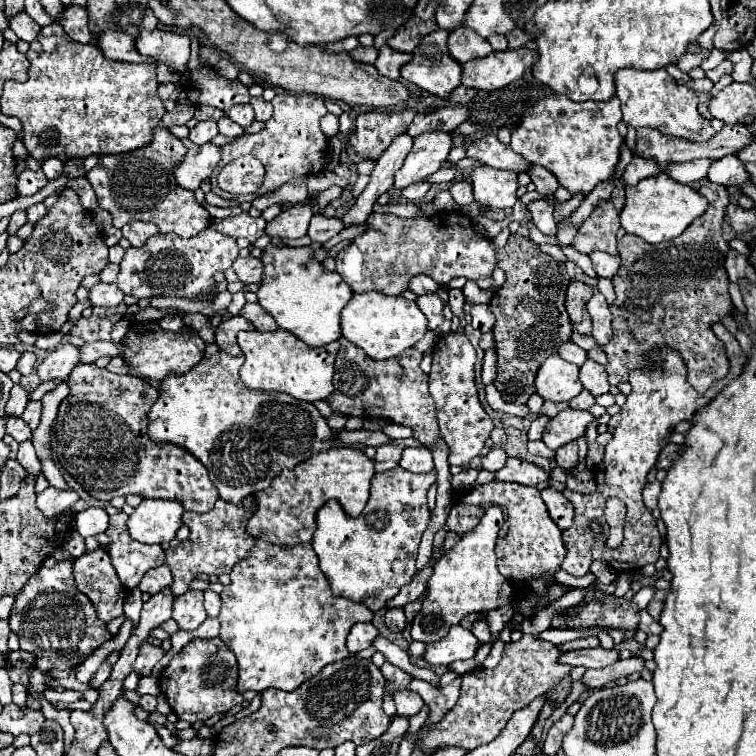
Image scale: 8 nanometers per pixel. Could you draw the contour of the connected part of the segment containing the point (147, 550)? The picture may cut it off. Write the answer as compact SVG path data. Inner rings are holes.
M124 511L110 517L110 527L106 529L110 539L108 555L122 585L134 589L148 569L164 563L164 549L162 545L146 545L132 539L126 531L126 519L128 515Z

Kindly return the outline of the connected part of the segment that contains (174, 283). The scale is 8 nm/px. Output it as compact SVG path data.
M206 227L202 233L190 239L180 239L174 235L152 235L142 247L126 249L120 261L118 289L124 295L136 299L152 299L154 295L186 297L194 301L208 301L212 287L216 287L214 273L226 271L232 261L238 257L236 239L226 237L212 227Z

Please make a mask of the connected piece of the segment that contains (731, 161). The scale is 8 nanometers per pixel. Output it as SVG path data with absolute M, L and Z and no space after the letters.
M728 155L728 157L722 157L722 159L714 161L714 165L710 165L708 179L712 183L724 185L724 187L744 185L746 181L750 181L750 173L746 171L744 163L736 155Z

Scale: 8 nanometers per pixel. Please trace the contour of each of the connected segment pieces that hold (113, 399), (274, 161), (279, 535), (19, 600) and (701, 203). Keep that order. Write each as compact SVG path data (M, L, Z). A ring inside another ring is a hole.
M76 365L68 377L70 395L62 401L56 419L56 455L60 465L84 487L84 491L108 503L114 495L140 495L140 497L162 497L188 503L188 511L206 513L218 501L218 491L214 489L206 467L186 449L174 443L156 443L148 437L148 411L158 401L160 393L142 377L136 375L116 375L108 369L98 369L94 365Z
M278 91L278 95L272 99L272 105L274 105L274 115L266 121L266 125L260 133L254 133L254 135L244 133L244 135L236 137L232 143L226 143L224 147L220 147L222 159L210 175L212 193L216 193L224 199L230 199L230 193L224 193L216 185L216 175L234 157L248 155L248 153L262 161L266 175L264 175L264 183L258 189L258 193L244 195L244 202L252 202L258 195L274 191L276 187L288 183L290 179L320 175L324 171L324 161L326 161L326 151L328 151L328 137L320 129L320 119L328 113L324 99L316 97L316 95L304 95L304 93L296 95L296 93Z
M328 449L326 453L316 453L308 461L298 463L292 471L282 471L278 477L274 477L268 489L256 493L258 507L250 517L246 531L254 539L262 539L278 547L282 545L282 549L312 543L318 509L328 499L336 499L348 515L358 517L368 501L372 475L374 463L356 449Z
M62 559L50 569L40 567L18 591L8 619L10 629L20 637L20 649L36 655L36 667L42 673L50 669L74 669L84 657L112 637L106 625L94 617L90 599L76 589L72 567L74 559Z
M666 175L646 177L634 187L626 187L626 205L620 213L620 223L626 233L642 237L648 243L662 243L678 237L696 217L708 209L706 197L702 197L690 185L670 181Z

